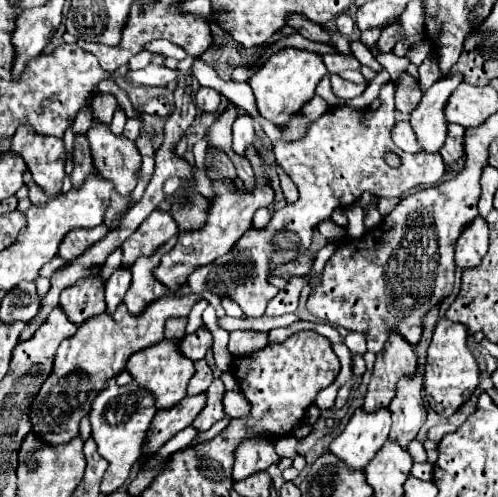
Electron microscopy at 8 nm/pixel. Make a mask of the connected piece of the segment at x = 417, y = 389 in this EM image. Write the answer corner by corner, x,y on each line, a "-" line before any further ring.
419,367
417,373
407,379
401,377
397,383
397,395
391,401
391,417
393,417
393,427
391,427
391,441
397,441
403,449
417,437
421,425
425,423
425,407
421,399
421,381
423,381
423,369

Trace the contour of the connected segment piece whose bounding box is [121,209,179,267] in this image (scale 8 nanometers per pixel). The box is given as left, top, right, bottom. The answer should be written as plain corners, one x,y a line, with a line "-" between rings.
155,209
143,223
141,227
121,245
123,251
123,265
131,267
137,257
149,257
153,249
159,249
169,241
169,237
177,235
177,223
173,221
169,211
159,211

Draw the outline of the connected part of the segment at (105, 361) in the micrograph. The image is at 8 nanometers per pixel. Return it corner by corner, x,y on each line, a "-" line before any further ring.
207,289
202,294
191,293
183,297
169,293
169,297
161,297
159,301
151,303
139,317
129,315
125,305
121,305
115,315
101,313
99,317
83,323
73,337
65,339
59,345
53,361
53,371
31,403
31,433
49,445
69,443
71,437
77,437
81,419
89,413
97,393
107,387
107,381
125,371
127,359
133,353
147,349
163,339
165,321
169,317
187,317
193,305
201,299
207,300
215,308
218,318
226,316
221,296

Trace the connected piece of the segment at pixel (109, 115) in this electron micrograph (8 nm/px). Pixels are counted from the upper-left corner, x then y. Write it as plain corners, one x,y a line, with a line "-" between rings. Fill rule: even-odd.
99,95
93,105
91,105
91,111
93,111
93,121
97,123
103,123
103,125
109,125
111,119
113,119
113,113
115,113
115,107
117,107
117,99
113,95

